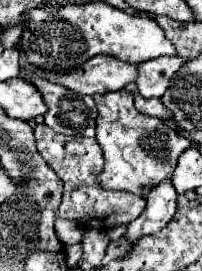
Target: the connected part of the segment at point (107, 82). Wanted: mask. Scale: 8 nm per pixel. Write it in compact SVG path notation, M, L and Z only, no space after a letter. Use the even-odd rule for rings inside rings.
M20 49L20 71L42 77L50 83L58 83L58 85L68 87L70 91L78 91L82 95L120 91L128 83L132 83L138 75L136 65L124 63L110 55L94 55L88 61L84 61L82 67L76 67L74 71L68 71L64 75L54 75L54 73L42 71L42 69L34 67L32 63L28 63L22 49Z

